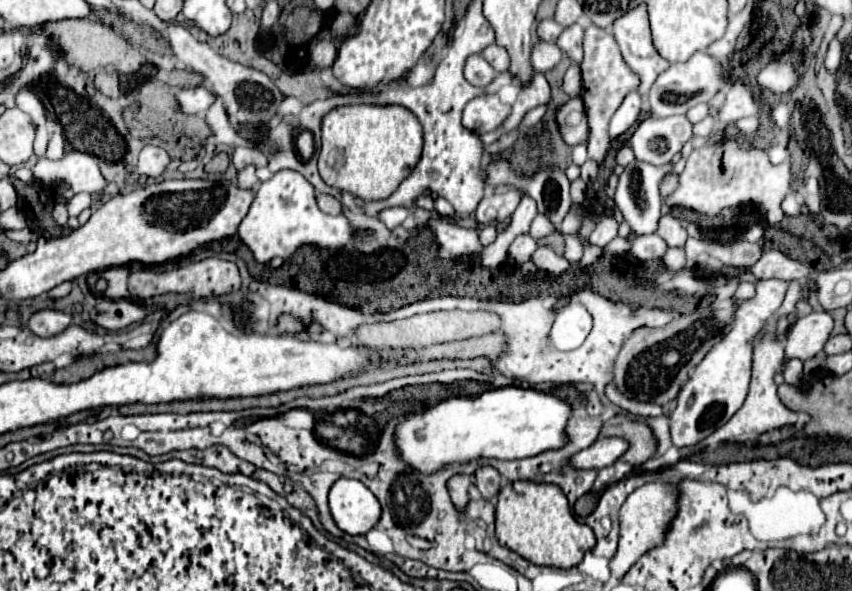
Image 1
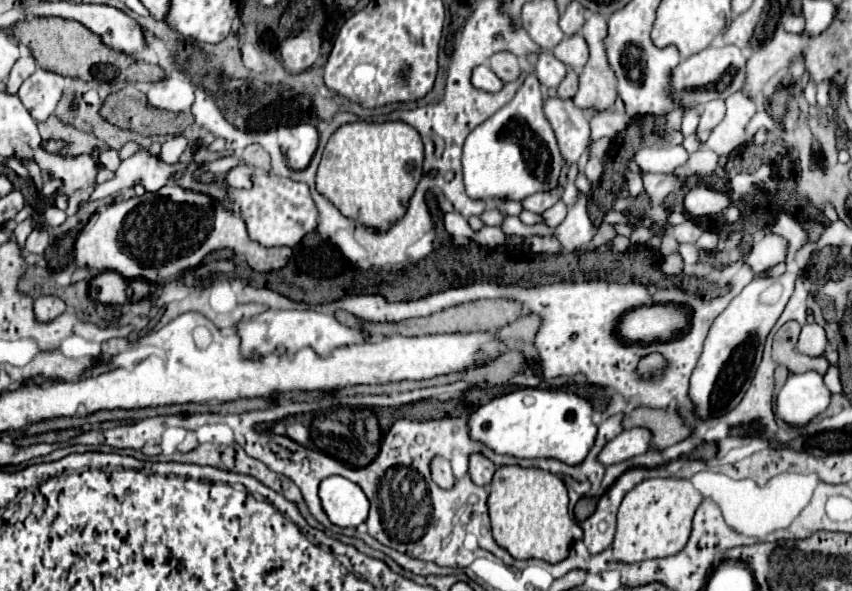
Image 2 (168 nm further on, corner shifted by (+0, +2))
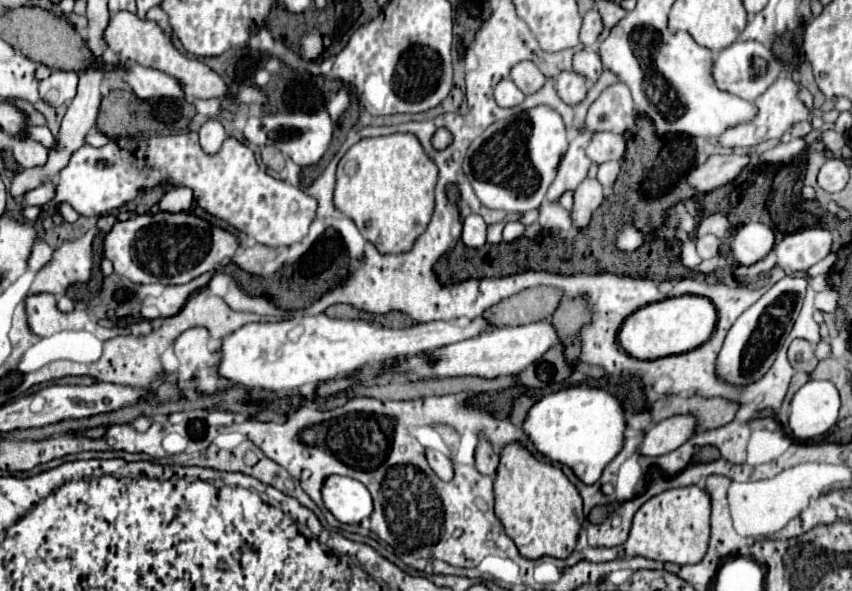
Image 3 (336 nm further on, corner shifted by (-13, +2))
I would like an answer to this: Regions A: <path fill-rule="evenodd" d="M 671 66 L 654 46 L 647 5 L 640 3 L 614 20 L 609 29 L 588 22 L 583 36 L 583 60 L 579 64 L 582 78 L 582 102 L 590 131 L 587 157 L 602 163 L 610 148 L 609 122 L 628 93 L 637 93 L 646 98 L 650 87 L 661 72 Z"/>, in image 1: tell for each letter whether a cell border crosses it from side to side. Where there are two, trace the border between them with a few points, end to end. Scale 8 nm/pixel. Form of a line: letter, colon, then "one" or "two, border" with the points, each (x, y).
A: two, border (610, 28), (610, 32), (621, 53), (621, 58), (639, 77), (637, 90)

